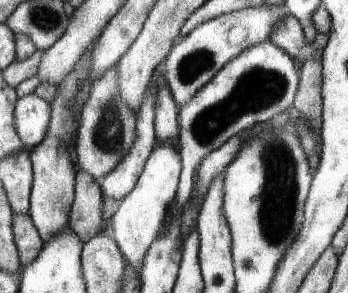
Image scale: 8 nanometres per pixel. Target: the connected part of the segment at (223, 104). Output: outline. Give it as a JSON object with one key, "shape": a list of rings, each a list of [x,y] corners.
{"shape":[[[270,41],[250,47],[238,58],[232,59],[217,75],[205,84],[179,109],[179,155],[181,175],[173,204],[171,217],[164,225],[189,205],[194,190],[195,172],[198,165],[234,135],[248,130],[259,122],[268,122],[276,115],[293,108],[301,76],[292,57]]]}

